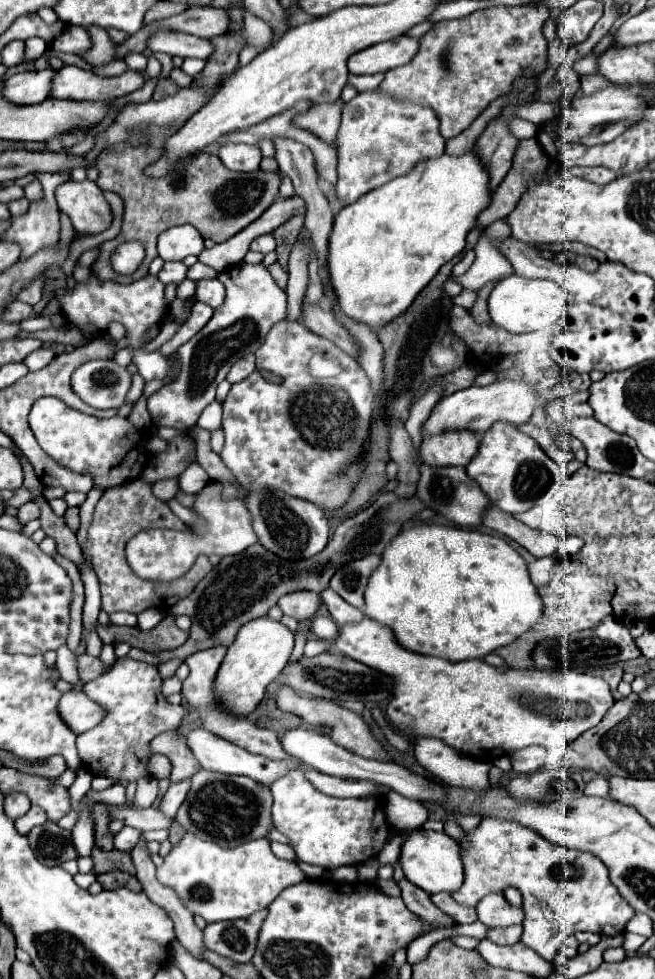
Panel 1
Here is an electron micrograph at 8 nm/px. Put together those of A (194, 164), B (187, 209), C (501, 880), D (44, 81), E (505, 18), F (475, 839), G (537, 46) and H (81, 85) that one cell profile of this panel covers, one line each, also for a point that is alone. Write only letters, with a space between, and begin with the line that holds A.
A B
C F
D
E G
H

